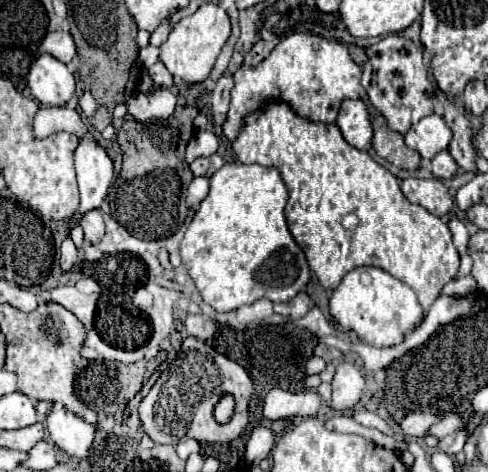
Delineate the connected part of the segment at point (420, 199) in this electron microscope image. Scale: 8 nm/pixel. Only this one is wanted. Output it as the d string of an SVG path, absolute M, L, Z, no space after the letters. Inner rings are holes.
M435 177L431 179L403 179L401 191L411 203L417 203L431 211L437 217L445 217L453 209L453 197L449 195L449 189Z

